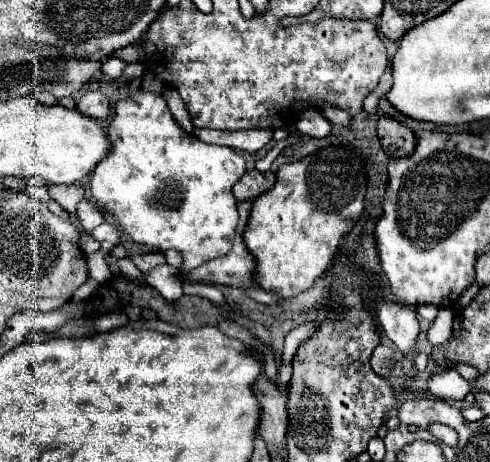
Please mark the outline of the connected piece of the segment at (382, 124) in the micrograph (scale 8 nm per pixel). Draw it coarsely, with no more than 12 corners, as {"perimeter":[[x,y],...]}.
{"perimeter":[[386,117],[378,121],[378,139],[388,157],[408,157],[416,135]]}

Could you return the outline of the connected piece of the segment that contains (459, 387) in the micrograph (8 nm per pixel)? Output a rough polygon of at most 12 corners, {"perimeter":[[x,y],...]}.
{"perimeter":[[456,369],[428,381],[428,393],[458,401],[470,383]]}

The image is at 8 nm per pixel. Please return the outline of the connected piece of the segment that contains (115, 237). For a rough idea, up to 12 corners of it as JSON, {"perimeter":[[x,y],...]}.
{"perimeter":[[102,223],[92,235],[102,243],[102,257],[120,243],[122,233],[112,223]]}

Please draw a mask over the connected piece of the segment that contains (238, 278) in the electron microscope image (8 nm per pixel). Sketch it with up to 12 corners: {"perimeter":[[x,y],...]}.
{"perimeter":[[252,201],[238,203],[232,249],[188,275],[190,281],[254,287],[254,257],[242,241]]}

